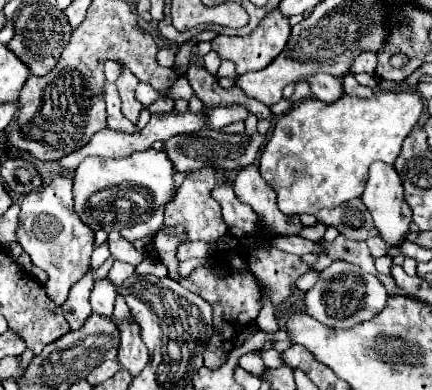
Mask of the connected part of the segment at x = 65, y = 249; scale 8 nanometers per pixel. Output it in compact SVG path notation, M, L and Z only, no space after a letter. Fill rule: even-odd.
M61 174L53 176L51 184L41 192L37 190L27 194L21 204L21 226L17 230L19 244L31 256L31 262L47 272L49 278L45 282L45 290L49 300L53 300L57 306L67 300L71 286L91 270L91 252L95 248L93 230L73 212L71 184L71 176Z

